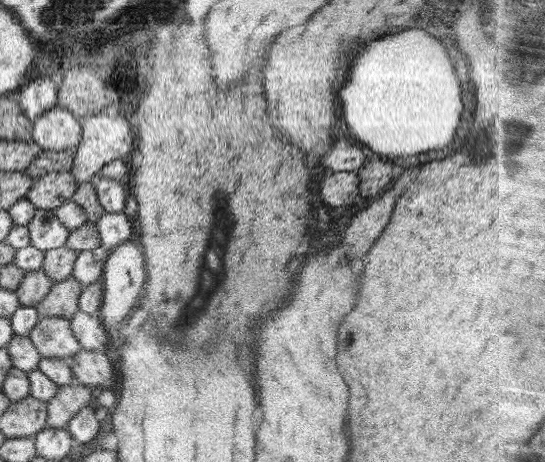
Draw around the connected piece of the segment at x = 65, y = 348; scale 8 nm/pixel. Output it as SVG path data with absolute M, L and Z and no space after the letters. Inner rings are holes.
M40 316L29 334L41 357L67 360L78 354L82 346L74 336L70 321L52 316Z

